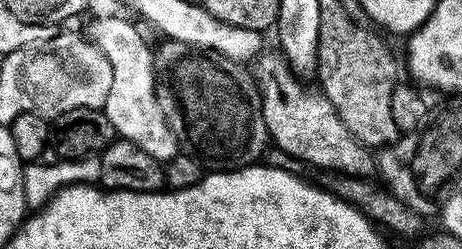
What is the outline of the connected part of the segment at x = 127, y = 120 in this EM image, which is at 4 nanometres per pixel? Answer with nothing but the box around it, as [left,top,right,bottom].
[85,16,180,162]

